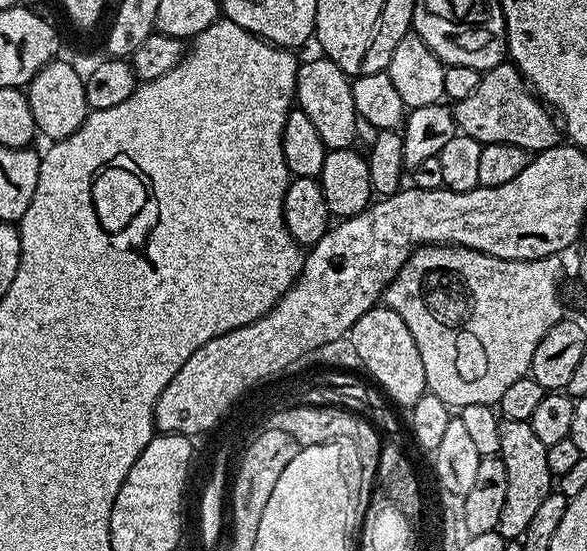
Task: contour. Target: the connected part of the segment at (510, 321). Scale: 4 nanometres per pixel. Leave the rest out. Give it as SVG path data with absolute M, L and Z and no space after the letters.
M422 246L414 250L403 268L385 287L384 305L403 316L403 324L415 336L415 348L423 356L423 372L428 393L439 396L451 408L467 404L493 406L515 380L529 374L535 344L556 322L562 321L557 281L561 278L560 257L530 262L503 260L462 246Z

